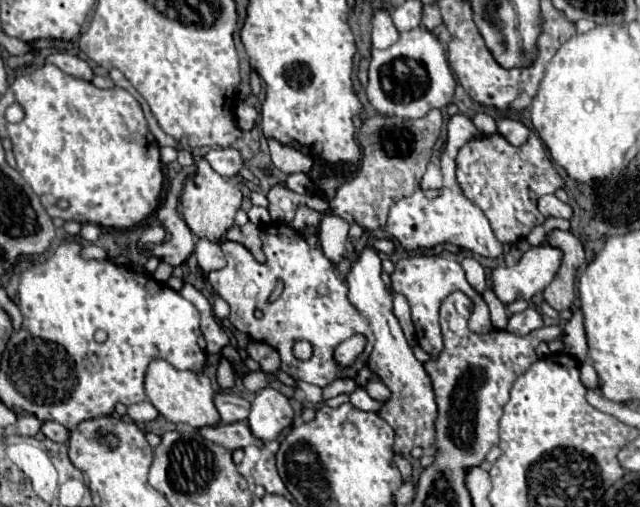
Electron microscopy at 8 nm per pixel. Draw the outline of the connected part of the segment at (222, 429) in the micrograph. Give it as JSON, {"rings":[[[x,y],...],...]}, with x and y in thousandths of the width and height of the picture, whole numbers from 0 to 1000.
{"rings":[[[386,830],[342,834],[336,842],[314,842],[311,854],[320,866],[327,866],[327,870],[333,870],[333,874],[358,886],[358,890],[367,890],[373,882],[386,882],[386,878],[408,878],[408,870],[392,858]]]}

